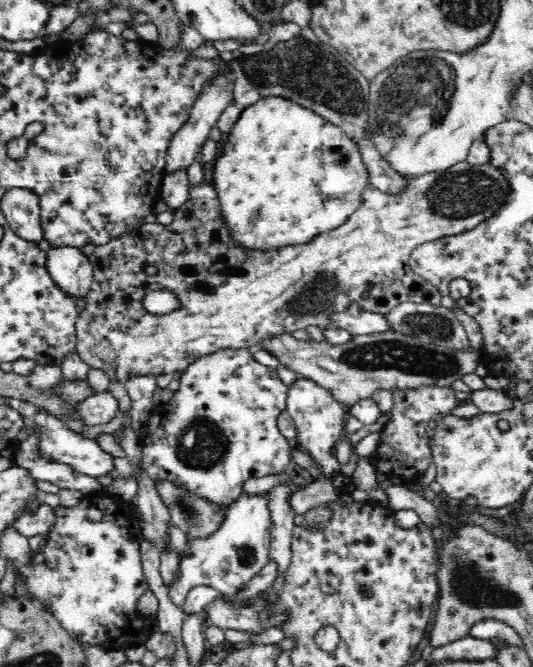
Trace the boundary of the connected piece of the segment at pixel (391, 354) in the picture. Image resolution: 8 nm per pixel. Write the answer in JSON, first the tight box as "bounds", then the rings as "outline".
{"bounds":[262,330,479,407],"outline":[[[394,330],[375,335],[356,335],[346,344],[334,344],[322,341],[306,342],[298,340],[292,334],[281,334],[272,337],[270,341],[264,341],[262,347],[270,349],[280,363],[288,366],[298,377],[306,377],[318,382],[320,386],[328,387],[335,397],[346,407],[354,404],[357,400],[372,399],[376,390],[418,390],[422,387],[451,387],[456,380],[462,380],[463,376],[475,371],[478,364],[479,353],[462,352],[436,344],[421,341],[419,338],[400,334]]]}

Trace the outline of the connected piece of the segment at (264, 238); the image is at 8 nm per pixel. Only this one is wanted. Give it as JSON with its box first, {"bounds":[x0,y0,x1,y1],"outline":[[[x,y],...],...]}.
{"bounds":[209,96,368,249],"outline":[[[262,96],[260,100],[256,100],[254,104],[250,104],[240,113],[239,119],[233,124],[233,129],[228,138],[224,148],[222,148],[222,155],[217,157],[217,160],[209,168],[213,178],[212,183],[214,183],[219,194],[223,215],[230,231],[234,233],[236,241],[244,243],[248,247],[256,247],[256,249],[303,244],[318,234],[341,226],[353,212],[358,210],[364,189],[368,184],[368,173],[366,173],[366,167],[364,167],[360,153],[358,153],[358,145],[354,139],[348,138],[348,135],[339,126],[332,124],[320,114],[316,114],[315,110],[283,96]]]}

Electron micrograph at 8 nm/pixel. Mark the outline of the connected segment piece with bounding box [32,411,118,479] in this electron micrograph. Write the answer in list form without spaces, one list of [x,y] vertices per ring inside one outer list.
[[[38,412],[34,414],[35,424],[43,426],[47,430],[47,435],[41,440],[40,452],[51,456],[54,460],[66,462],[74,467],[74,470],[86,474],[89,478],[99,479],[102,477],[118,476],[116,466],[114,466],[114,458],[116,454],[106,450],[100,442],[94,439],[86,438],[75,431],[67,428],[64,422],[48,413]]]

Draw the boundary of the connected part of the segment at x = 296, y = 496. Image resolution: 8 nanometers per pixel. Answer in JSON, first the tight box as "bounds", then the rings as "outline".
{"bounds":[286,477,336,518],"outline":[[[320,477],[302,488],[294,488],[290,497],[286,498],[288,507],[297,518],[302,518],[314,509],[336,496],[336,489],[328,478]]]}

